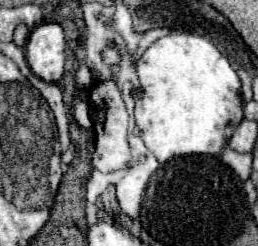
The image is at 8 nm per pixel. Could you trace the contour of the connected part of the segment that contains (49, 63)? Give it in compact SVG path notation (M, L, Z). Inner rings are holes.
M39 23L25 45L27 57L37 57L37 77L47 83L57 83L65 73L67 39L59 23Z

